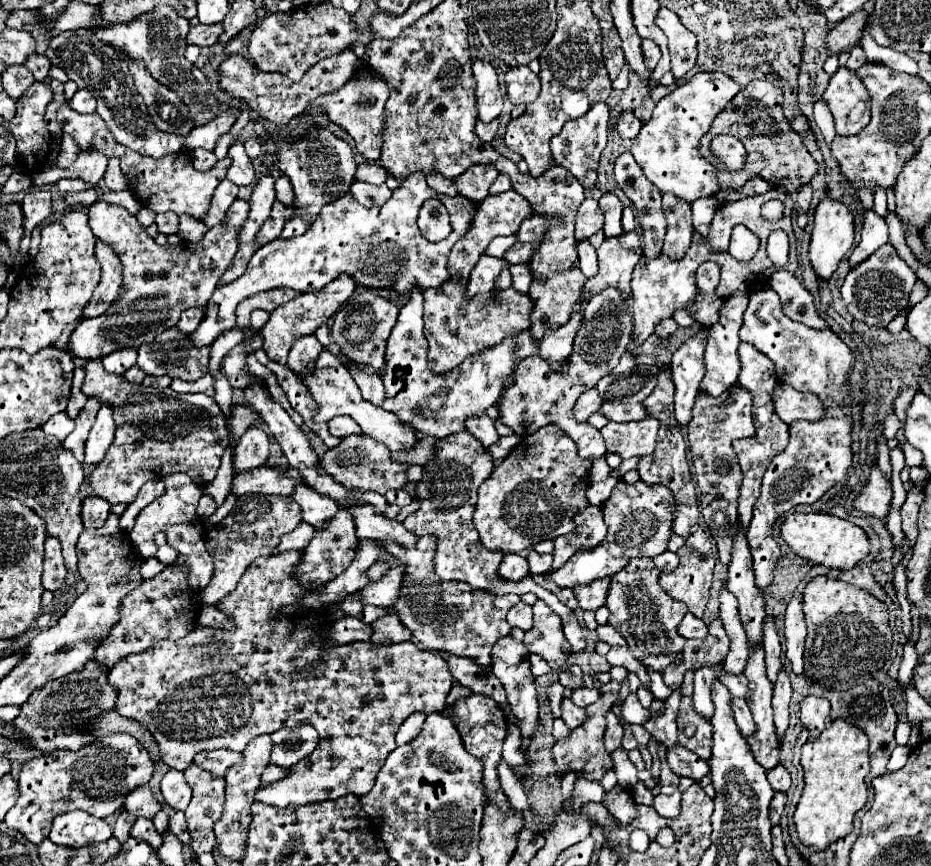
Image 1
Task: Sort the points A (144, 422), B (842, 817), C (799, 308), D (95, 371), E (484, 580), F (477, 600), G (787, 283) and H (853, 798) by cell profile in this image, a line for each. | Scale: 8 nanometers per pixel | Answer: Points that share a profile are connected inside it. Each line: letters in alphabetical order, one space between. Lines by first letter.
A D
B H
C G
E
F

